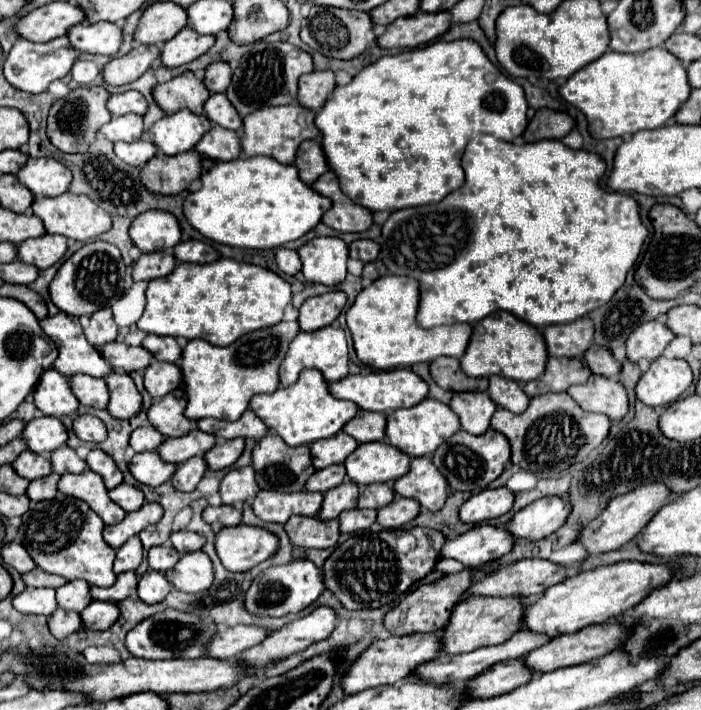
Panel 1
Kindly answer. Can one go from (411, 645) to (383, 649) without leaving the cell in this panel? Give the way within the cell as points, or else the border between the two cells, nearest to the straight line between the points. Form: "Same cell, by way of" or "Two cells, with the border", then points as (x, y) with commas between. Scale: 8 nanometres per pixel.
Same cell, by way of (398, 655)

